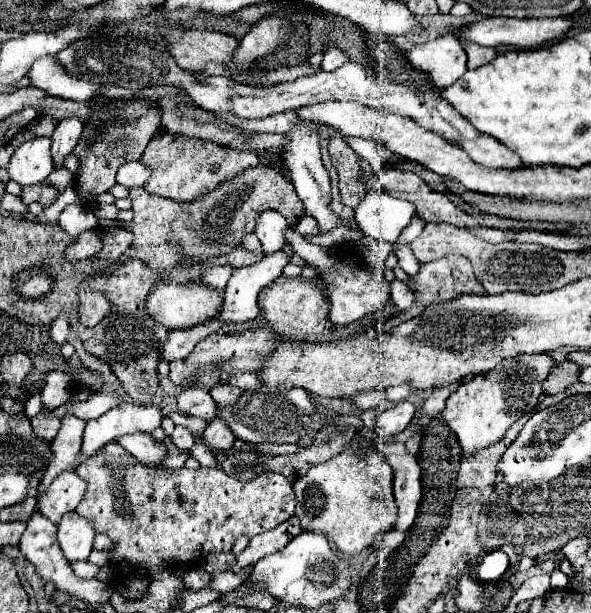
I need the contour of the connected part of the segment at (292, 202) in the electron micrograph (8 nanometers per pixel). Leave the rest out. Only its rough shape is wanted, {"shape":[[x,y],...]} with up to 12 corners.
{"shape":[[263,164],[195,202],[133,188],[129,256],[155,272],[233,252],[265,210],[305,214]]}

